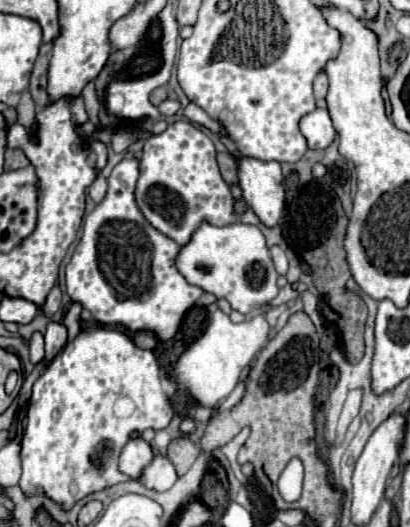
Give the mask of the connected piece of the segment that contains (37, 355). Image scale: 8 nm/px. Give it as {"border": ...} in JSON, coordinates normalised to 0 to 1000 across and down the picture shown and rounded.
{"border":[[[85,630],[80,641],[71,645],[71,668],[76,668],[76,687],[80,691],[95,691],[105,679],[110,679],[110,664],[105,664],[105,634]]]}

